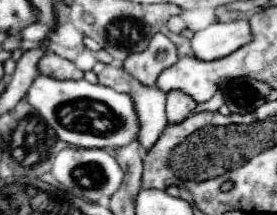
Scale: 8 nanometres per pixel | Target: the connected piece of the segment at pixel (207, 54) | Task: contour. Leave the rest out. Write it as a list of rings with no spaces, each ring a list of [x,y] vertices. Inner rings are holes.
[[[228,21],[228,23],[212,23],[196,31],[190,39],[190,45],[196,59],[214,61],[234,53],[250,39],[252,35],[248,21]]]

